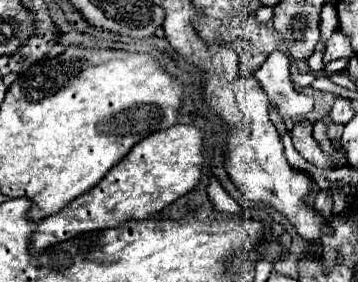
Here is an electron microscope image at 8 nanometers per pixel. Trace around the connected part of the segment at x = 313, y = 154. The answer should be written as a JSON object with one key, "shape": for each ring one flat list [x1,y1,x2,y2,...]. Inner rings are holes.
{"shape":[[301,121,293,125,291,131,291,139,293,145,297,149,297,153,307,159,311,165,321,167,321,169,335,169,335,161,333,157,321,149,319,141,313,135,313,123,311,121]]}

